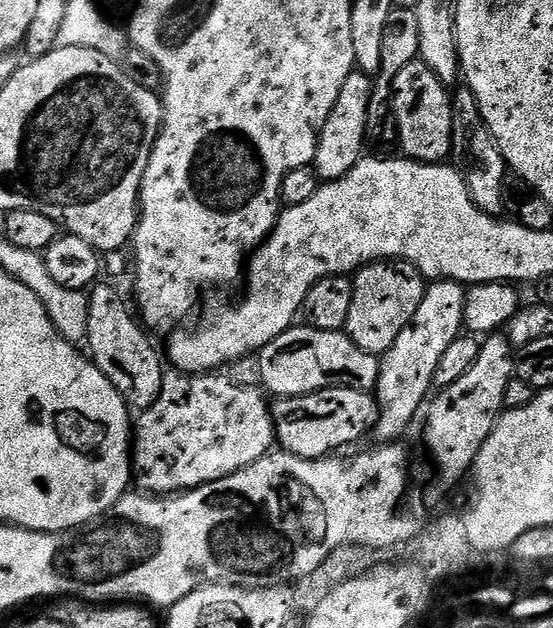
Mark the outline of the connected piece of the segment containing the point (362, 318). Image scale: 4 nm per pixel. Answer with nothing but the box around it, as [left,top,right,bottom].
[346,262,429,354]

